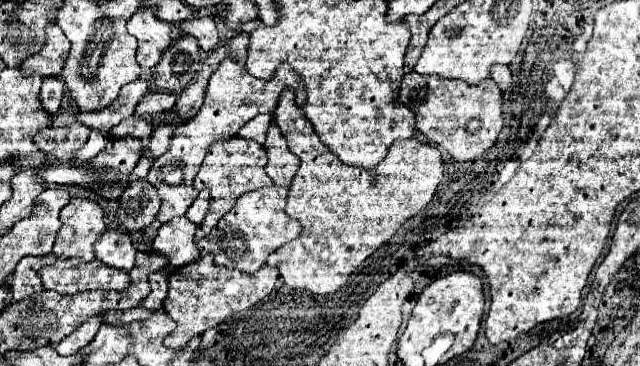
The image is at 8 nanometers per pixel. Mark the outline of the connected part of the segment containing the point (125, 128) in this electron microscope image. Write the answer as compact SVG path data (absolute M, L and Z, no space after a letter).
M132 116L128 120L122 120L118 126L114 126L114 130L108 132L112 138L122 138L122 136L134 136L142 140L144 152L148 152L148 144L150 144L150 136L152 136L152 126L146 118L138 118Z

